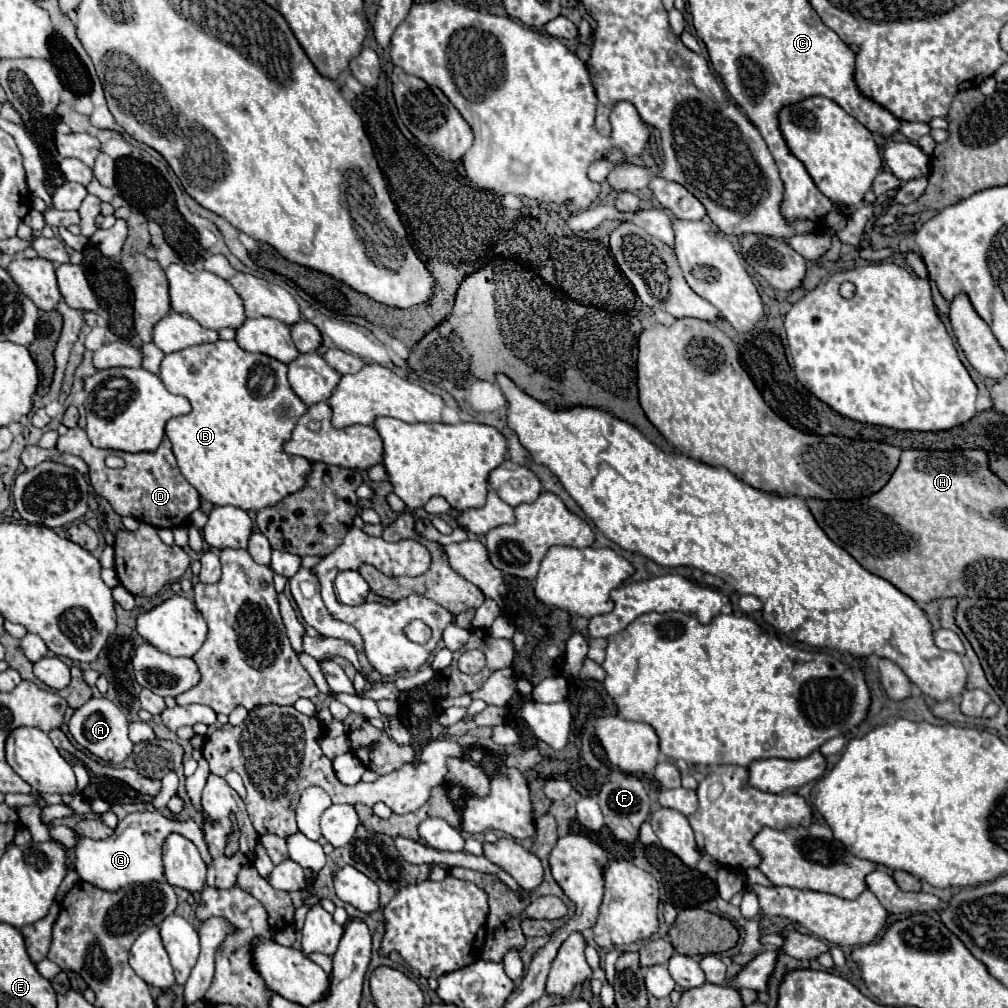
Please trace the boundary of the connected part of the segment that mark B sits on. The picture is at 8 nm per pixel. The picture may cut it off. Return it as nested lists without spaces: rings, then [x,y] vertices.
[[[219,340],[167,354],[161,362],[159,378],[171,394],[181,394],[191,402],[187,416],[175,416],[167,422],[165,436],[171,440],[181,474],[199,496],[215,506],[231,504],[241,510],[261,510],[305,486],[311,462],[283,450],[283,442],[291,438],[297,420],[307,412],[307,406],[289,386],[287,364],[265,354],[245,352],[233,340]]]

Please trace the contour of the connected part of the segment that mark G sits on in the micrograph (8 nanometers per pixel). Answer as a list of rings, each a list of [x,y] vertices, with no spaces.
[[[149,810],[149,812],[135,812],[135,814],[129,814],[123,820],[119,820],[113,836],[109,836],[107,840],[91,840],[91,838],[79,836],[79,842],[75,844],[75,850],[73,850],[75,872],[79,874],[79,878],[83,882],[89,882],[89,884],[93,884],[101,890],[109,890],[109,892],[119,890],[133,882],[141,884],[141,882],[163,880],[161,844],[171,832],[179,832],[181,836],[191,838],[193,844],[199,848],[203,860],[207,864],[211,862],[201,828],[193,820],[177,822],[177,820],[161,816],[157,810]]]

